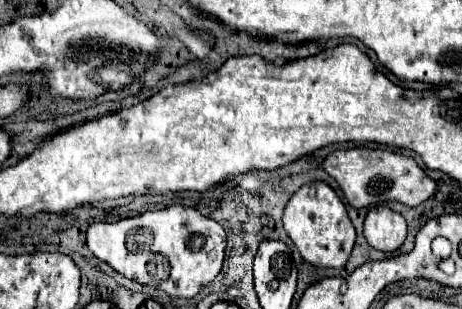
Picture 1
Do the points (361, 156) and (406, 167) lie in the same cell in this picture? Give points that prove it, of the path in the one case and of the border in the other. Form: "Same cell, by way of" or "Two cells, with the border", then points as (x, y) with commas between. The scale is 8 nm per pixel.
Same cell, by way of (384, 166)

